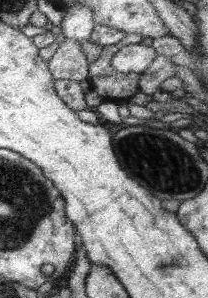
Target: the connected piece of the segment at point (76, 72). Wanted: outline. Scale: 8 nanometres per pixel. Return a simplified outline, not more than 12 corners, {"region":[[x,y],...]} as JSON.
{"region":[[65,39],[49,60],[56,80],[89,80],[81,42]]}

